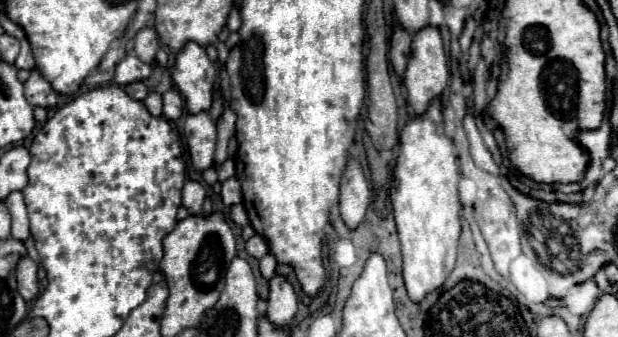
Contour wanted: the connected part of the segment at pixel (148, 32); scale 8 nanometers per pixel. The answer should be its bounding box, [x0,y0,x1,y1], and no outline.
[134,27,160,63]

